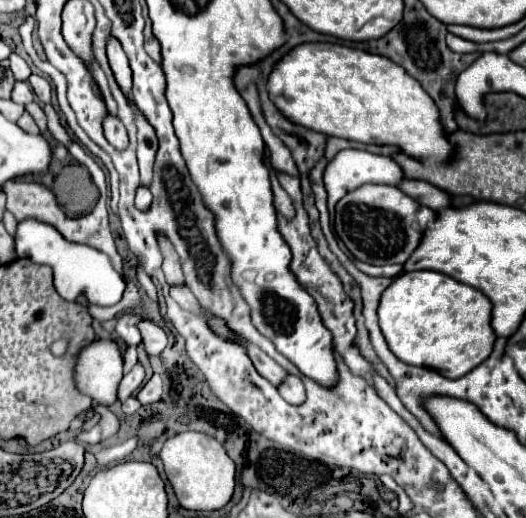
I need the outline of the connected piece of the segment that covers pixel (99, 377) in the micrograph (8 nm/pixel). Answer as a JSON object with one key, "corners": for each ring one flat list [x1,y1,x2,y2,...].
{"corners":[[94,341,78,355,78,389,90,393,96,403,112,405,116,401,116,387,122,379,122,355,114,341]]}

